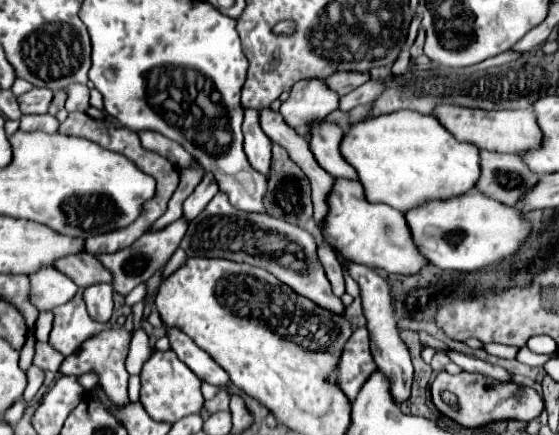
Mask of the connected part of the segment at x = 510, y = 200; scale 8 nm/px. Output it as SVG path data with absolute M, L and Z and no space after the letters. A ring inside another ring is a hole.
M480 151L480 165L482 175L476 189L510 207L516 207L524 193L540 181L518 155Z

